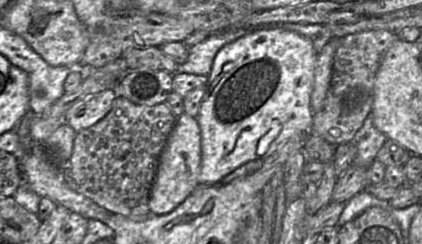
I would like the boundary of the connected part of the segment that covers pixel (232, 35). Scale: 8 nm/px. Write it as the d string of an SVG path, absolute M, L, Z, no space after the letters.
M233 28L223 32L214 32L204 41L189 48L185 63L178 66L176 72L208 76L218 51L257 28Z

